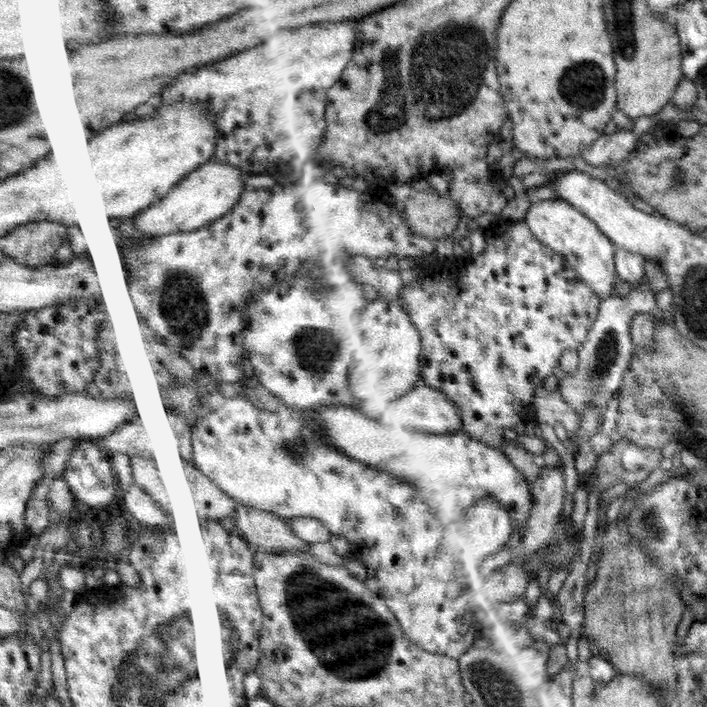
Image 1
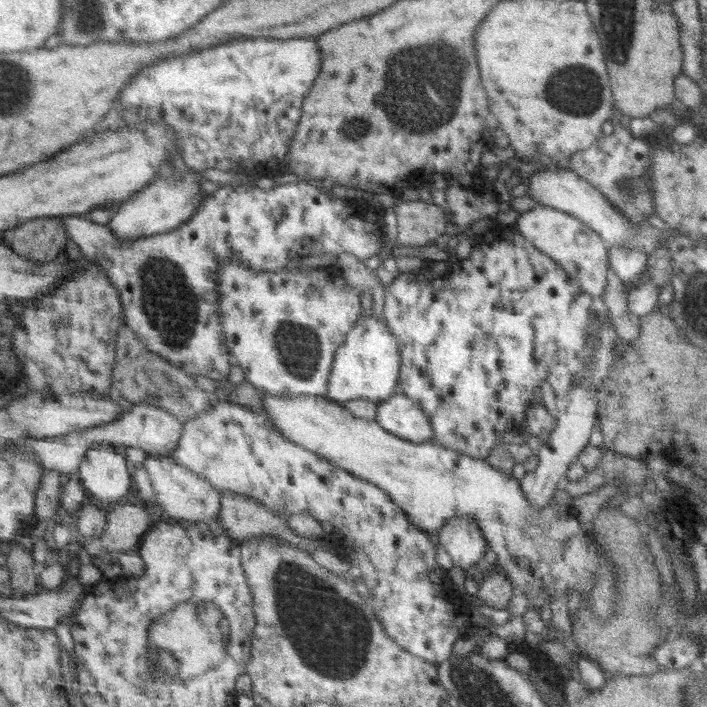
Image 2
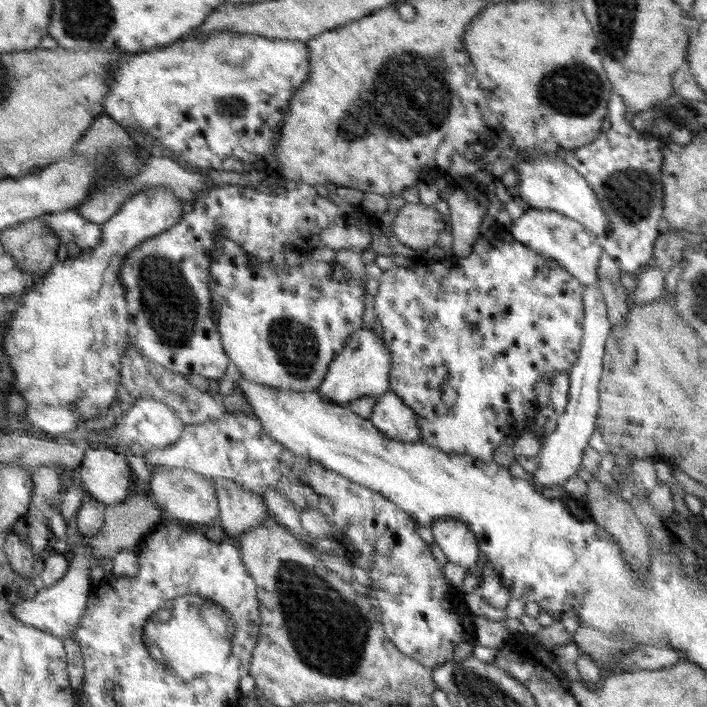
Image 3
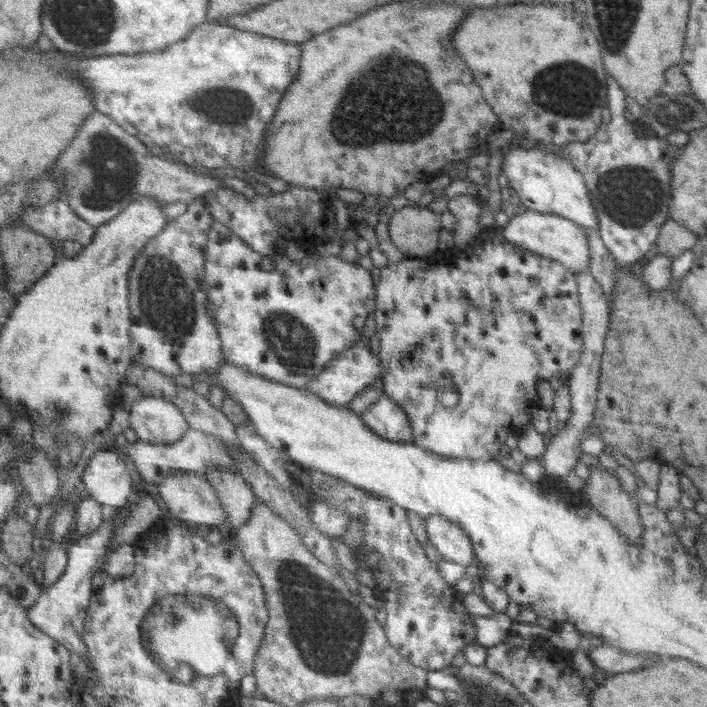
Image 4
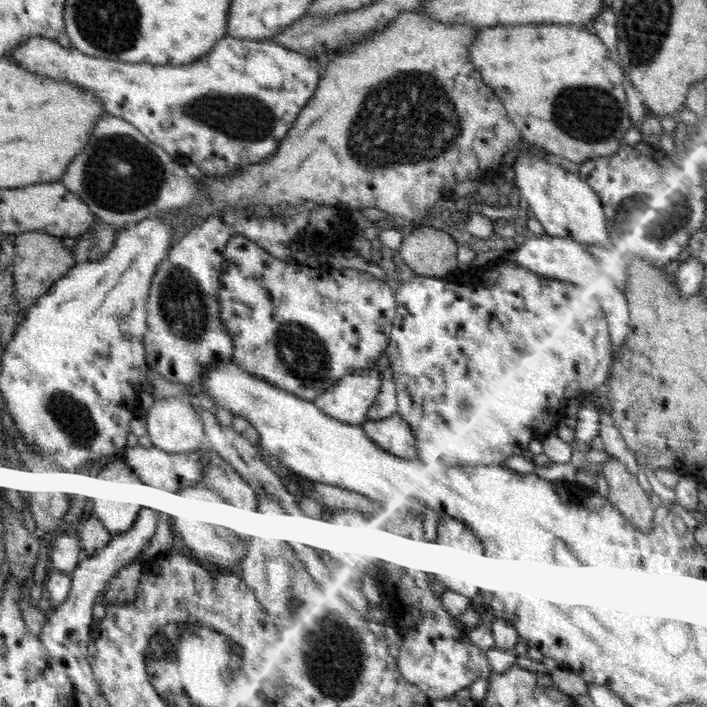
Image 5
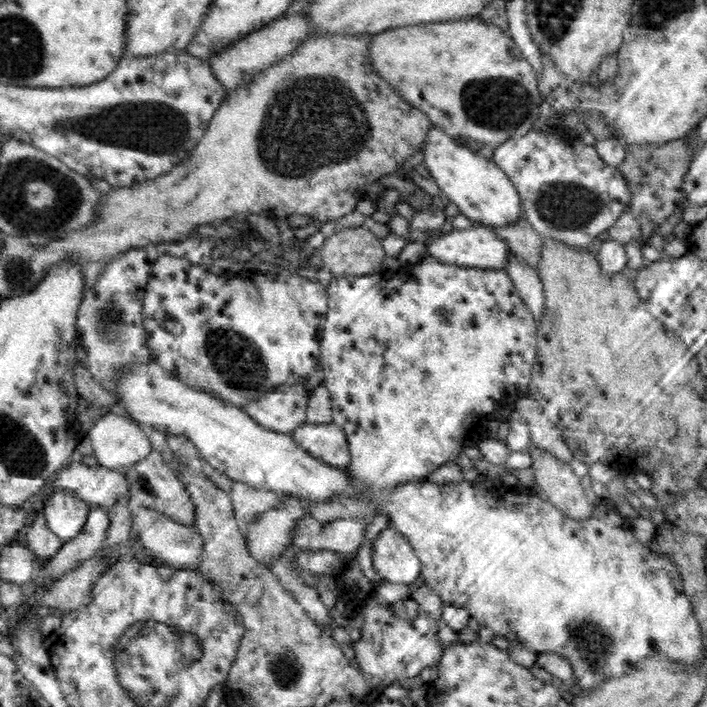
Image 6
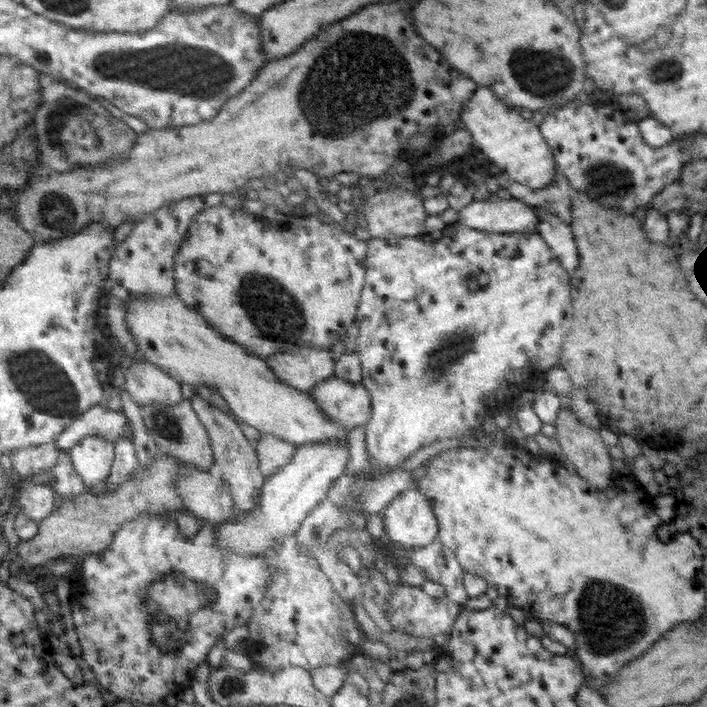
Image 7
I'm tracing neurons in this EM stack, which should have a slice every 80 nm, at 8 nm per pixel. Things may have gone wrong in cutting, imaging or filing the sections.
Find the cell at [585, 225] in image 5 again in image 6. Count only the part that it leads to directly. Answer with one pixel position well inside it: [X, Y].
[478, 185]

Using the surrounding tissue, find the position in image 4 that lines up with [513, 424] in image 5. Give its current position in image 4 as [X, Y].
[492, 418]

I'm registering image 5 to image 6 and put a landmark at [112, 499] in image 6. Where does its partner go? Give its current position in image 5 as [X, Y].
[169, 479]

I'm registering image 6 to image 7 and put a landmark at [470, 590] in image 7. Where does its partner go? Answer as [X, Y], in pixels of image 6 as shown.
[453, 624]

